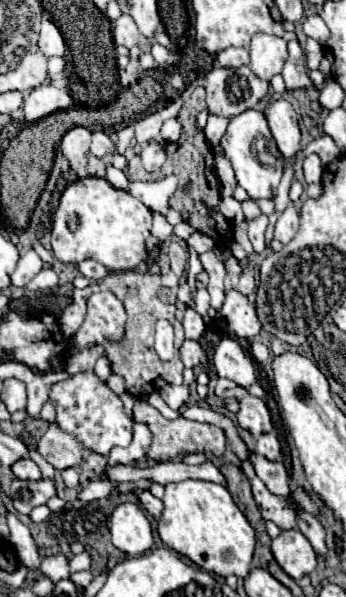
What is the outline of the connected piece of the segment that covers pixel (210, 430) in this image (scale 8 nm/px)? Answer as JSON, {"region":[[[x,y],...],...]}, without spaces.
{"region":[[[135,399],[135,409],[133,411],[135,411],[133,419],[139,419],[139,421],[147,423],[151,433],[153,433],[153,443],[147,451],[147,457],[155,463],[173,461],[175,457],[181,457],[185,453],[211,453],[215,457],[223,457],[223,453],[225,453],[225,433],[223,433],[223,429],[219,429],[215,425],[189,421],[189,419],[169,421],[155,407],[151,407],[149,403],[143,403],[141,399]]]}

